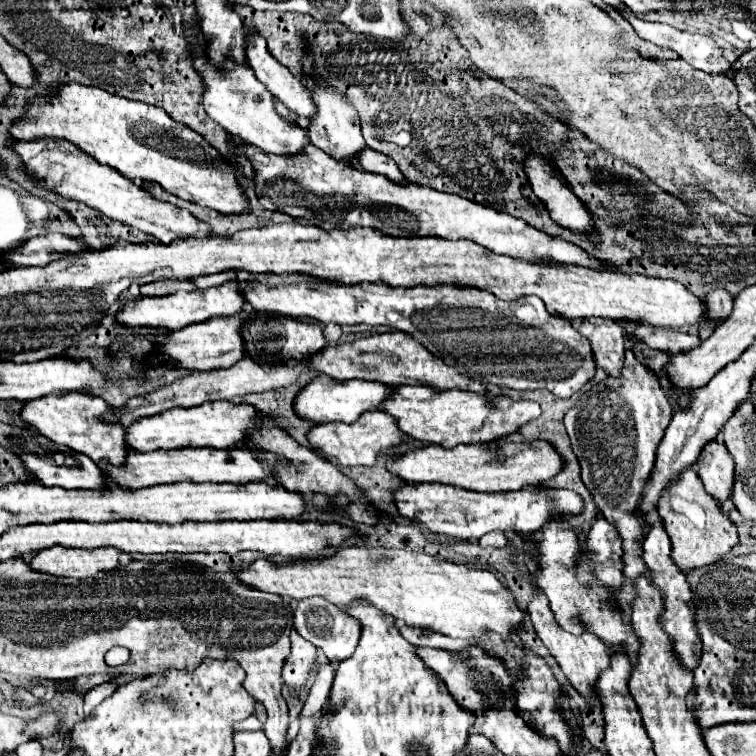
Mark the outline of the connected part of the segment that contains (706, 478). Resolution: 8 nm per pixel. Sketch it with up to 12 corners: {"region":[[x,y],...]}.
{"region":[[708,441],[696,469],[710,495],[730,499],[734,463],[724,443]]}

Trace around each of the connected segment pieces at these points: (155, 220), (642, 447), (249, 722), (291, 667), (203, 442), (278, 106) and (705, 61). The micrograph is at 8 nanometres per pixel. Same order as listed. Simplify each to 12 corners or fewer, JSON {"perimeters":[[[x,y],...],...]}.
{"perimeters":[[[16,139],[40,187],[160,243],[190,213],[154,199],[64,139]],[[626,351],[564,417],[582,481],[642,559],[640,499],[674,409]],[[256,716],[234,722],[234,731],[255,731],[261,729]],[[290,633],[292,653],[282,677],[298,695],[316,659],[316,647]],[[204,403],[126,427],[136,451],[244,443],[252,405]],[[274,99],[274,109],[290,125],[302,125],[292,109],[284,107],[280,99]],[[622,17],[640,39],[672,49],[694,69],[730,73],[714,39],[666,23]]]}

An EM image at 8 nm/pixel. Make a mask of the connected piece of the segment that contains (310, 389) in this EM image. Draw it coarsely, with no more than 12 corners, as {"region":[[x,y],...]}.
{"region":[[318,375],[292,409],[312,423],[354,423],[392,393],[384,383]]}

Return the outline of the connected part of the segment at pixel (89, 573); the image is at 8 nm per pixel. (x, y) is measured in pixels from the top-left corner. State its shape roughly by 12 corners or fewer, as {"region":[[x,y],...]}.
{"region":[[50,547],[28,567],[54,577],[94,577],[120,551]]}

